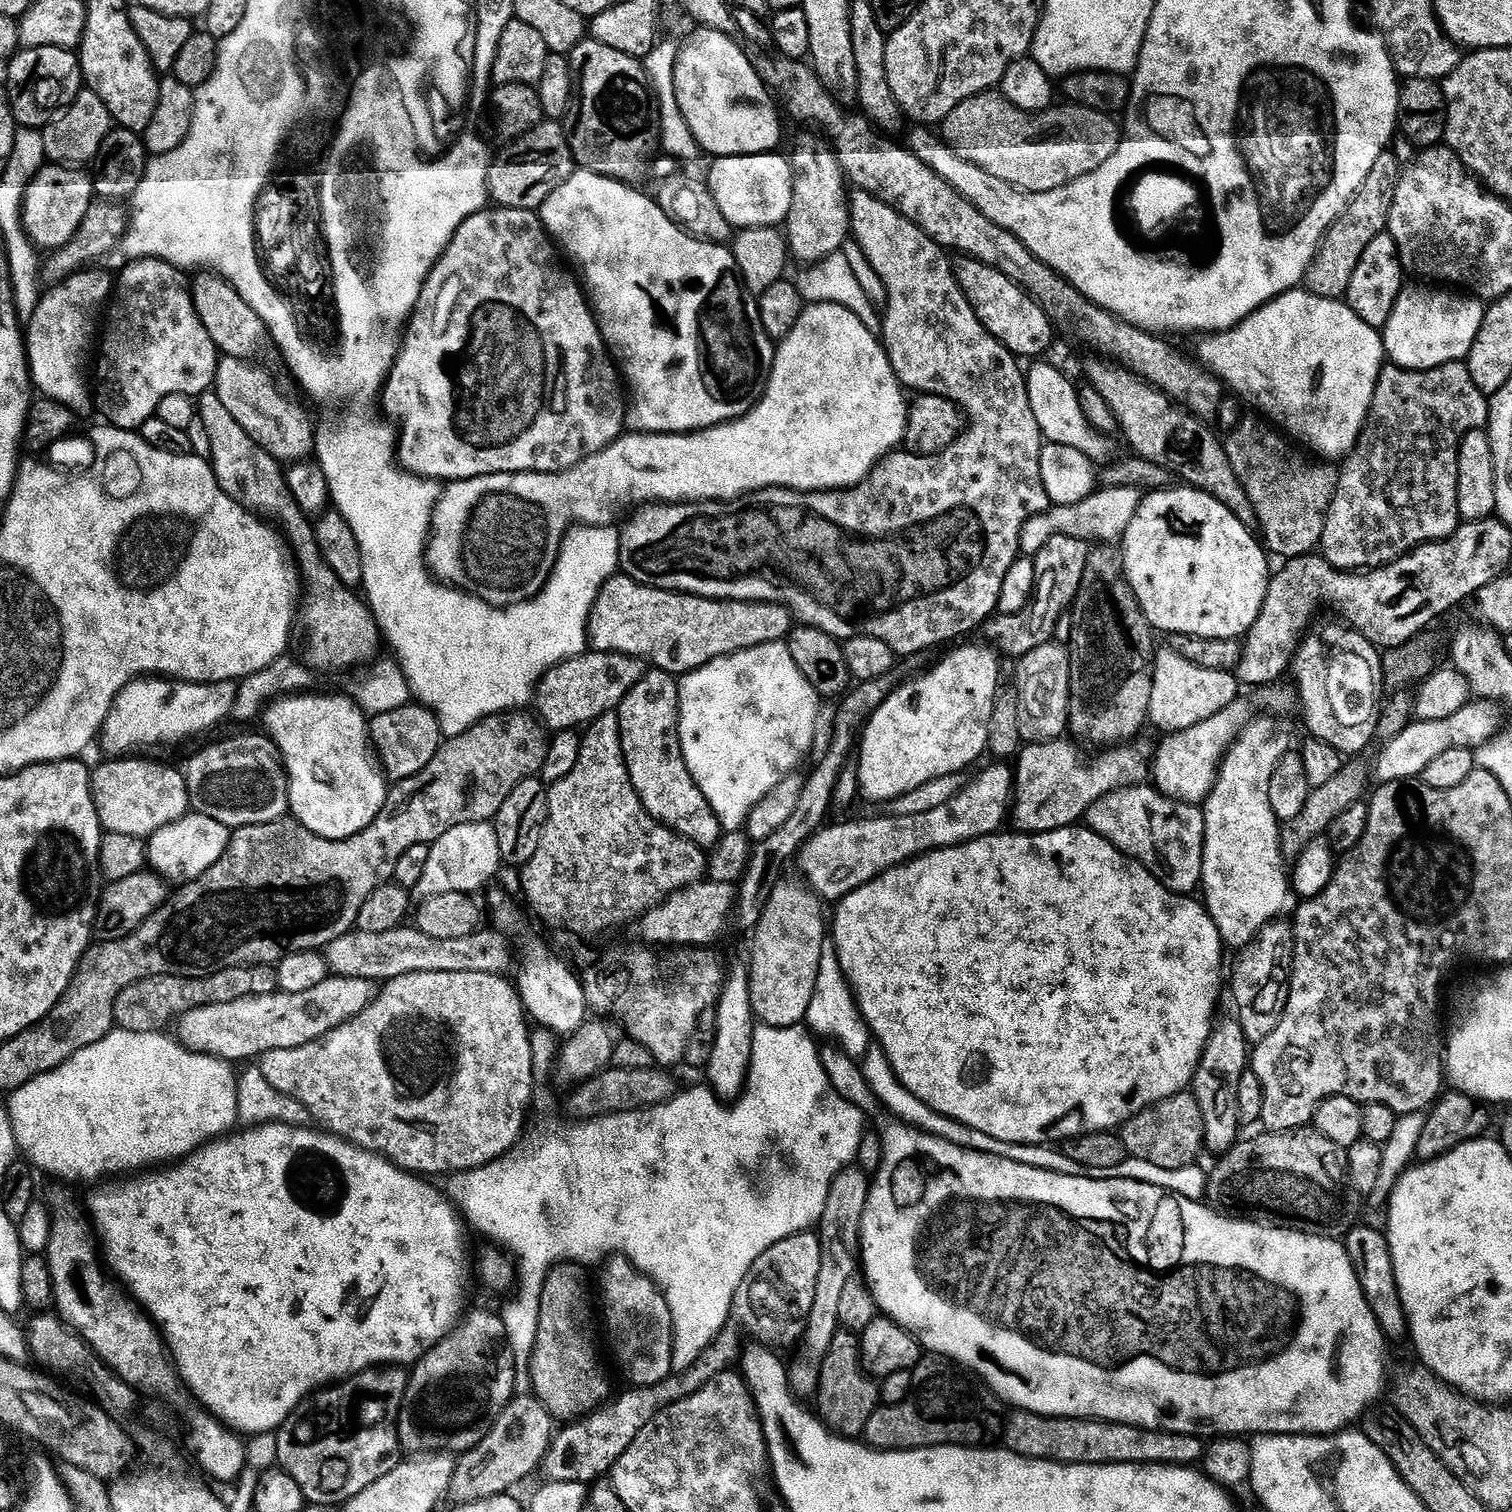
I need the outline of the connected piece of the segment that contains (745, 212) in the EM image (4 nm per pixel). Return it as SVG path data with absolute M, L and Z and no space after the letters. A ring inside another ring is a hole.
M764 153L762 155L736 155L736 156L722 156L717 157L710 168L708 176L706 175L706 183L708 188L714 194L715 201L718 202L719 209L722 210L722 214L725 215L726 220L732 224L735 229L743 230L749 228L769 228L777 227L782 223L785 223L788 218L790 210L790 202L793 200L793 178L795 173L792 170L791 163L784 157L780 156L781 153Z

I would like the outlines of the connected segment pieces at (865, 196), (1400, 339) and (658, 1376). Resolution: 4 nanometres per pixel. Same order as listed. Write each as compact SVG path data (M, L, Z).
M867 190L851 193L848 213L852 219L851 239L864 251L869 266L884 283L884 292L888 295L888 305L882 308L882 343L905 389L913 388L924 394L924 384L944 384L944 372L940 372L940 368L1022 368L1021 361L1002 341L994 339L986 326L982 326L978 314L974 314L956 277L953 257L917 224Z
M1405 286L1400 292L1398 302L1394 302L1394 310L1382 330L1387 359L1397 364L1399 368L1412 368L1415 372L1437 368L1443 364L1467 361L1470 350L1478 338L1478 330L1482 330L1486 308L1479 299L1468 294L1460 295L1464 296L1455 296L1452 292L1439 292L1436 288Z
M621 1254L613 1255L603 1261L604 1269L600 1272L600 1300L604 1303L604 1324L608 1327L608 1340L612 1343L612 1352L620 1363L622 1371L628 1375L628 1384L650 1387L673 1375L672 1348L674 1342L674 1326L672 1325L670 1306L654 1281L641 1273Z

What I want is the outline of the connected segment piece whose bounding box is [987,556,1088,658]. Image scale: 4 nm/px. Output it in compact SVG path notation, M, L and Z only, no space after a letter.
M1036 556L1035 559L1033 559L1036 586L1035 592L1031 597L1031 603L1028 603L1028 605L1018 613L997 615L995 619L987 625L987 628L989 627L988 632L992 635L993 642L991 641L991 643L995 645L1005 657L1008 655L1016 656L1016 658L1022 658L1026 654L1034 652L1036 648L1042 647L1043 644L1053 643L1055 627L1058 626L1059 620L1065 616L1076 602L1076 595L1080 589L1080 583L1086 574L1087 561L1088 560L1042 560Z

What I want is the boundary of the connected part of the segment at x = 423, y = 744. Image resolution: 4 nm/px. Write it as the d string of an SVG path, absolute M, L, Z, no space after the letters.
M409 702L400 709L373 715L370 720L370 739L387 779L399 782L426 770L434 754L438 754L442 743L440 717L431 707L423 708L420 704Z

